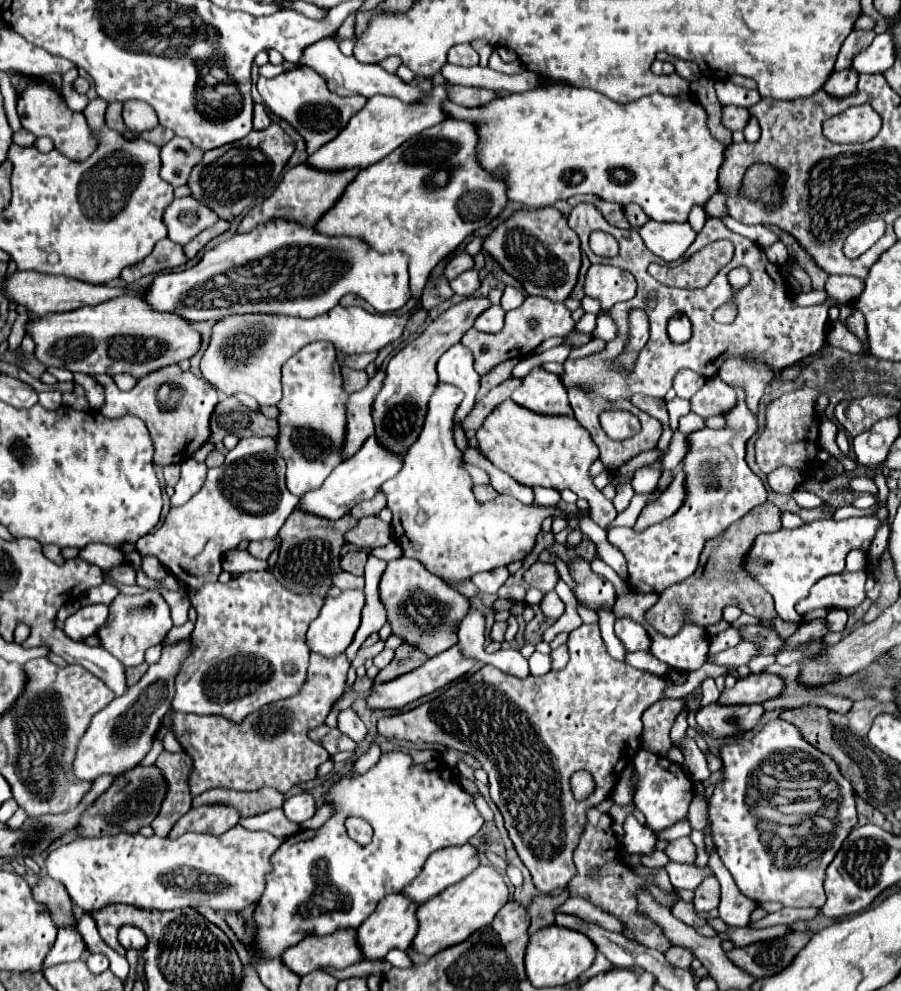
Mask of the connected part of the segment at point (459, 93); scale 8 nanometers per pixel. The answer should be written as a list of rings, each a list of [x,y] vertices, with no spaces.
[[[447,85],[447,95],[453,103],[465,105],[465,107],[477,107],[485,105],[487,101],[495,99],[493,91],[487,89],[475,89],[475,87],[459,87],[459,85]]]

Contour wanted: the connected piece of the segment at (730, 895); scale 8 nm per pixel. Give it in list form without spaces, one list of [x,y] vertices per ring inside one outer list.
[[[715,847],[711,849],[711,857],[709,857],[709,863],[713,867],[713,873],[715,877],[719,879],[721,883],[721,905],[719,905],[719,917],[727,923],[727,925],[733,925],[733,927],[743,927],[743,925],[749,925],[749,915],[751,911],[755,909],[755,903],[745,897],[737,885],[733,883],[733,877],[731,873],[721,865],[721,859],[715,851]]]

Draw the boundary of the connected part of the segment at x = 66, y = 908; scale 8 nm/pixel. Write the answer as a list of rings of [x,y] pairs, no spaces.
[[[41,875],[39,883],[33,887],[33,893],[37,901],[51,905],[51,913],[55,913],[55,921],[59,921],[59,927],[63,927],[67,921],[75,921],[71,913],[71,899],[63,885],[59,885],[55,879]]]

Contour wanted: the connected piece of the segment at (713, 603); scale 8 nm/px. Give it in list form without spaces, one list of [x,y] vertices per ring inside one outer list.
[[[763,503],[751,509],[751,513],[741,517],[741,521],[735,521],[731,527],[727,527],[723,535],[713,537],[705,543],[697,571],[691,577],[687,577],[687,581],[681,581],[679,585],[671,585],[663,593],[659,593],[659,601],[645,613],[645,619],[663,635],[669,637],[679,633],[679,629],[683,629],[687,621],[699,627],[717,623],[721,621],[721,611],[725,605],[737,605],[739,609],[759,617],[761,621],[773,621],[775,630],[781,638],[791,637],[797,631],[797,627],[791,623],[779,621],[773,609],[771,595],[765,593],[763,587],[755,585],[755,581],[751,581],[751,577],[747,577],[747,573],[743,573],[741,569],[743,553],[747,553],[747,549],[753,545],[753,539],[759,533],[771,533],[779,527],[781,527],[781,509],[777,505]]]

